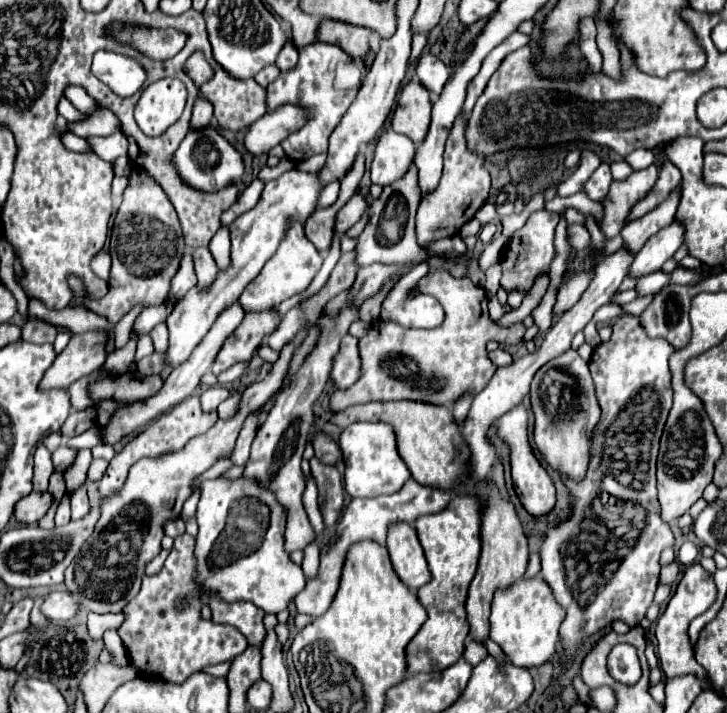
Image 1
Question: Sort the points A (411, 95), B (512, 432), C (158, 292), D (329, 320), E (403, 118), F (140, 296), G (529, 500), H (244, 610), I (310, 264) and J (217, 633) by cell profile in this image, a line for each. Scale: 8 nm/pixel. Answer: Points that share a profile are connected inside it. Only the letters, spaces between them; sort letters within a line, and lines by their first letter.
A E
B G
C F
D
H
I
J

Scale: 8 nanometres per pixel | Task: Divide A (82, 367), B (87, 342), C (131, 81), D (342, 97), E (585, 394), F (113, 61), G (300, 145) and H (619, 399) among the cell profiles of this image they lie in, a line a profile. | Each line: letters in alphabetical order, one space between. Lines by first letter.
A B
C F
D G
E
H

